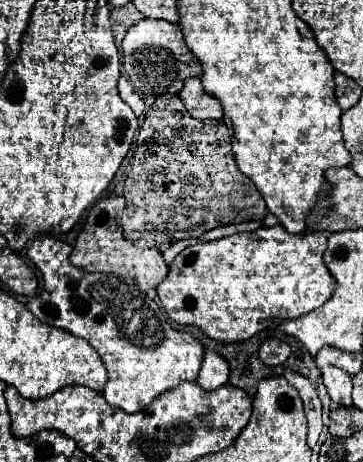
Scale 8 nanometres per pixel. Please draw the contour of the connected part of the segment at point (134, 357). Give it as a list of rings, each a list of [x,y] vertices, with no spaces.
[[[36,237],[28,247],[28,257],[42,271],[44,289],[26,307],[42,323],[70,331],[98,351],[108,371],[108,383],[102,391],[108,405],[136,413],[178,383],[196,381],[204,347],[190,333],[172,329],[162,307],[146,293],[114,275],[80,271],[68,259],[70,245],[52,237]]]

